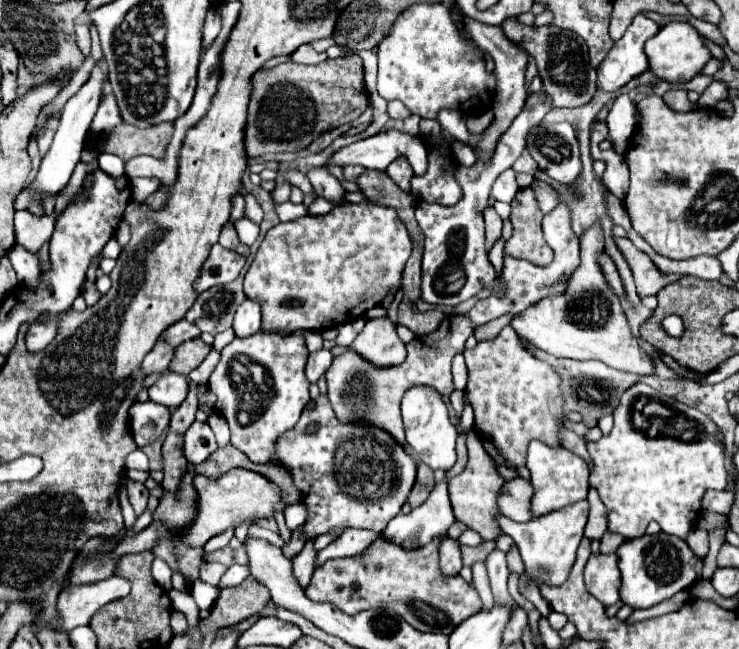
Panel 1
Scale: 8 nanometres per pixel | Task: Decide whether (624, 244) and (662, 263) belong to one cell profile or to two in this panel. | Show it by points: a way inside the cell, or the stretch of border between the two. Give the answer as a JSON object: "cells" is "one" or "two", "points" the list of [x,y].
{"cells":"two","points":[[628,237],[639,250],[646,252],[651,257],[651,260],[657,265],[659,270],[662,270],[665,274],[682,274],[685,276]]}

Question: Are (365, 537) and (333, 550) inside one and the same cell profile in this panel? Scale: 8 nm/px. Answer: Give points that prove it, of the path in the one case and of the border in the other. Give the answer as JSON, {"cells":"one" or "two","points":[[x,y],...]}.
{"cells":"one","points":[[357,541]]}

